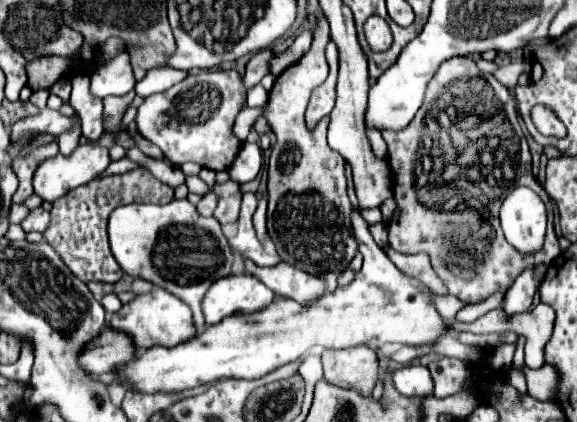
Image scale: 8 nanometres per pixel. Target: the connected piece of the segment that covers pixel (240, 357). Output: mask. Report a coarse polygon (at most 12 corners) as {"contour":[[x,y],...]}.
{"contour":[[354,210],[364,264],[310,304],[228,316],[118,368],[144,394],[312,350],[430,346],[450,324]]}

